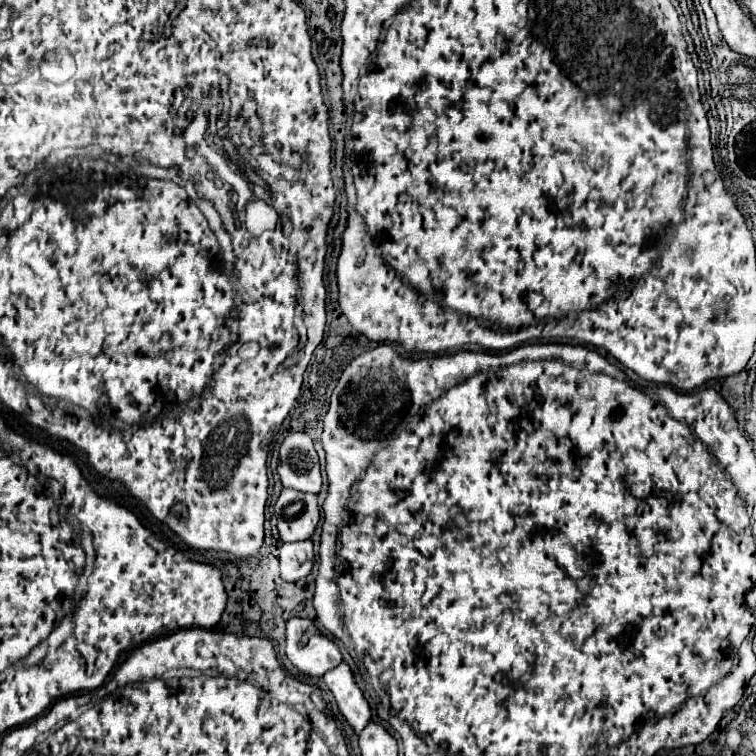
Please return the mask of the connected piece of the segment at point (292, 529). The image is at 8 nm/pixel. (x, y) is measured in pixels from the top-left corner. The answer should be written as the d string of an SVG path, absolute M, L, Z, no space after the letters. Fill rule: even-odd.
M283 488L275 504L275 514L283 542L309 540L319 522L317 496Z

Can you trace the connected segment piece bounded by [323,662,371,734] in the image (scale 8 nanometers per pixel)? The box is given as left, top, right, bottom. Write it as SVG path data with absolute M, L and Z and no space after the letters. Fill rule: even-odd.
M341 662L337 668L329 670L323 676L323 680L325 680L327 688L333 692L337 706L339 706L341 714L345 716L345 720L351 724L355 734L361 734L361 730L371 720L371 710L369 710L369 704L367 704L363 692L355 684L355 678L353 678L353 672L349 670L349 666L345 662Z

